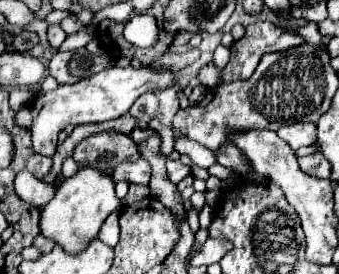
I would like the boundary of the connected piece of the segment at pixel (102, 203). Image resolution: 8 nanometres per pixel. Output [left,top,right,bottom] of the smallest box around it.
[40,167,122,253]

